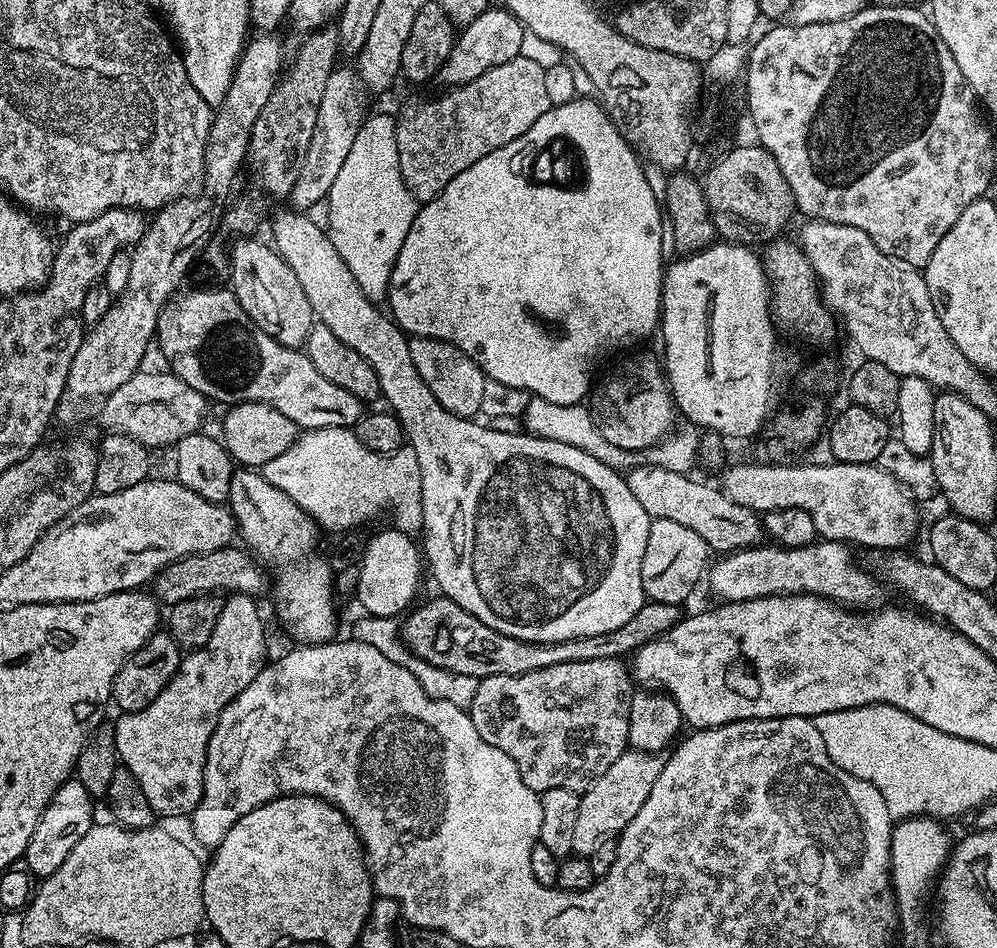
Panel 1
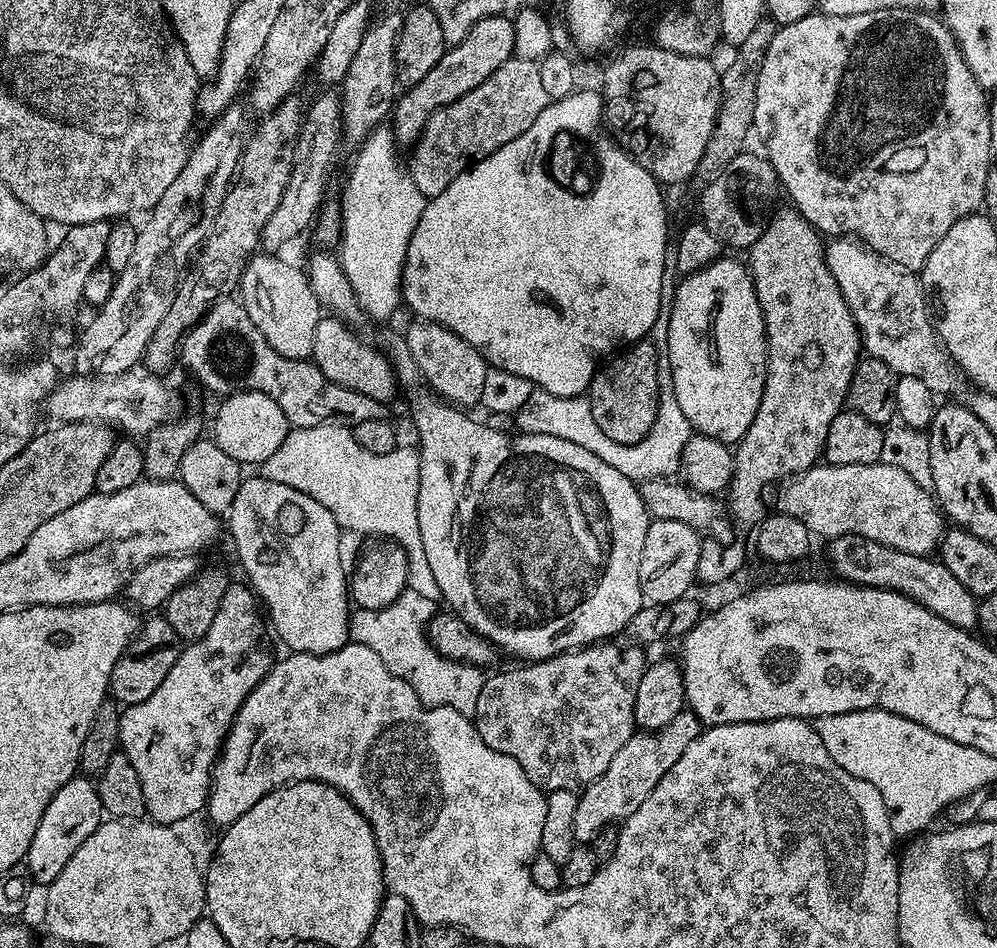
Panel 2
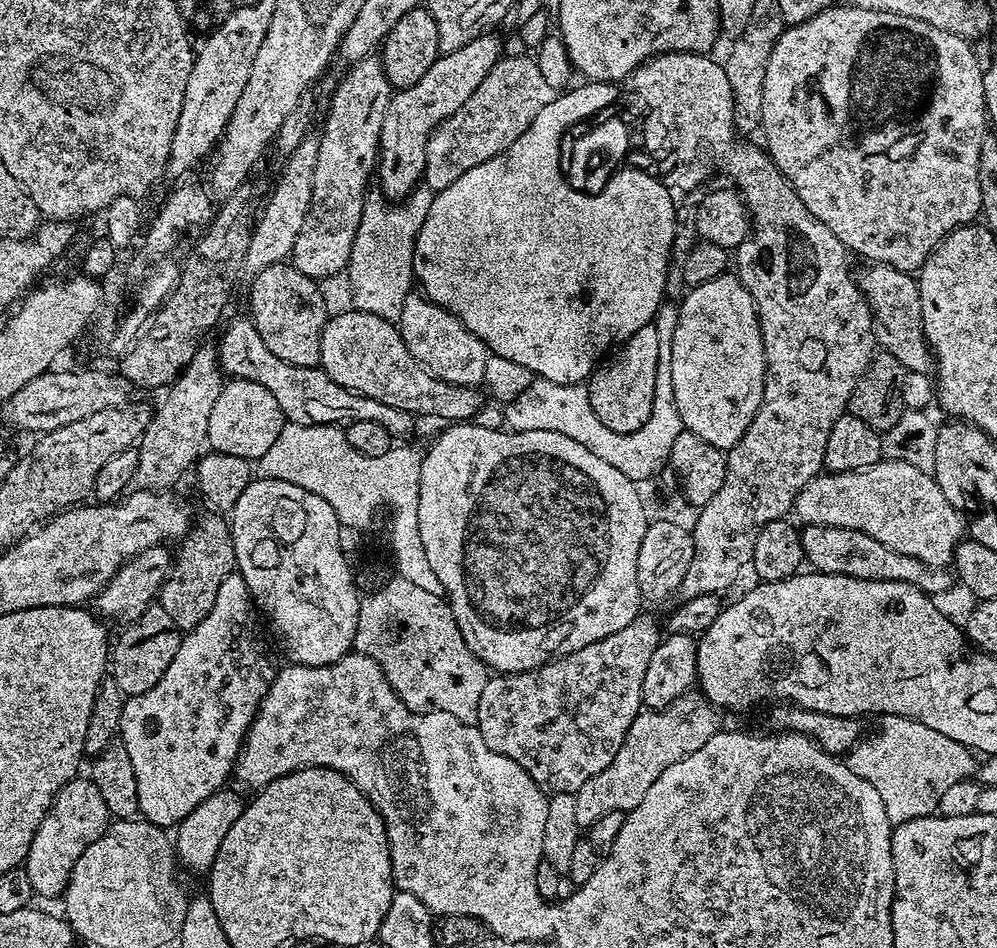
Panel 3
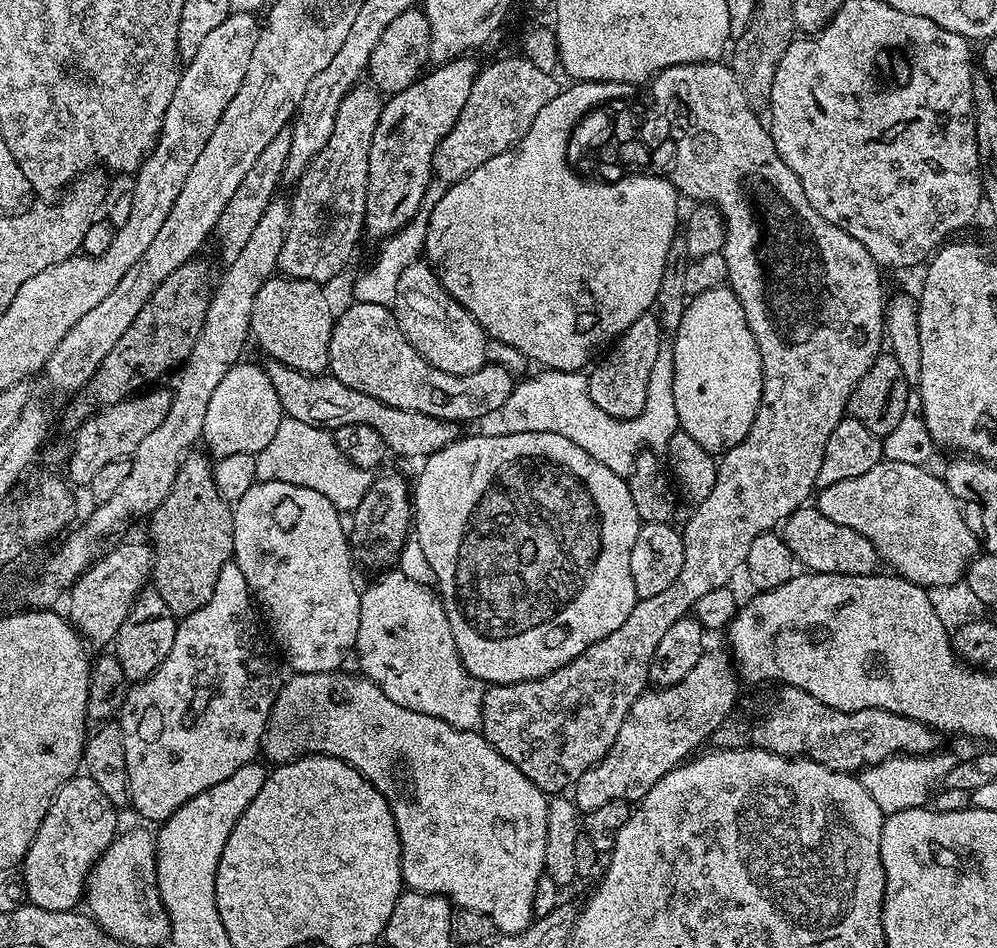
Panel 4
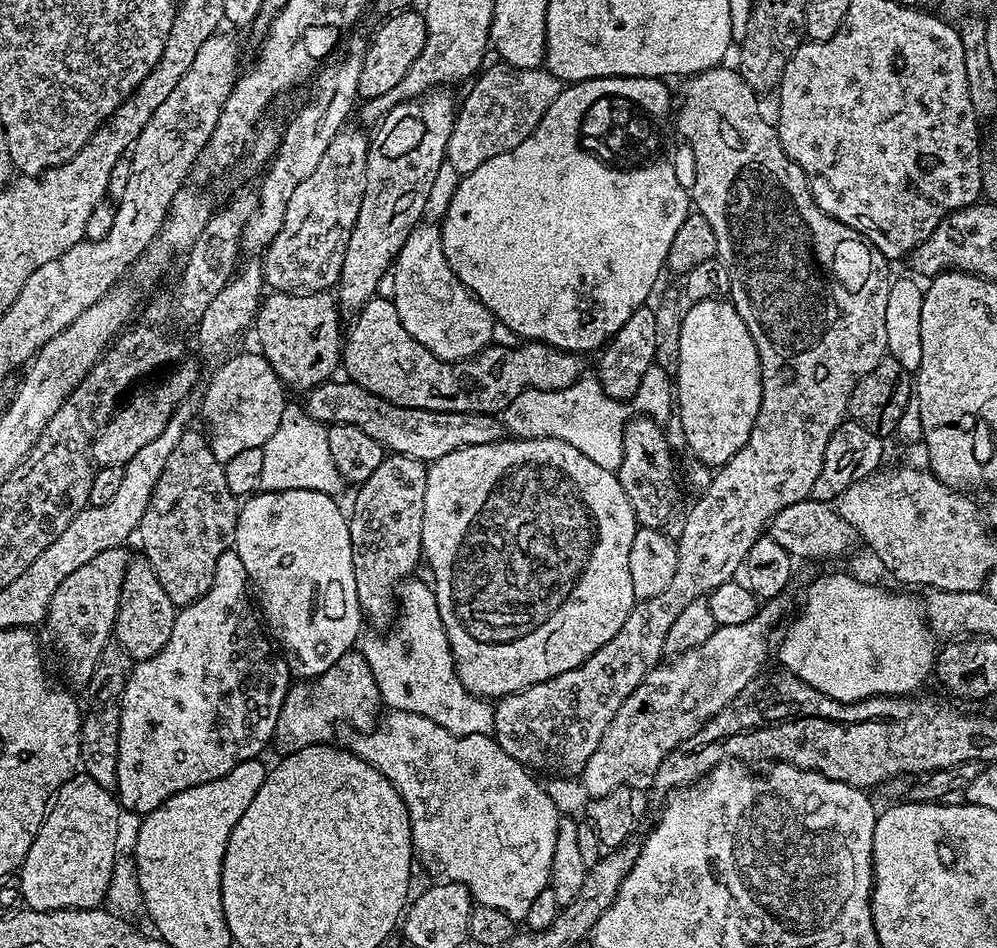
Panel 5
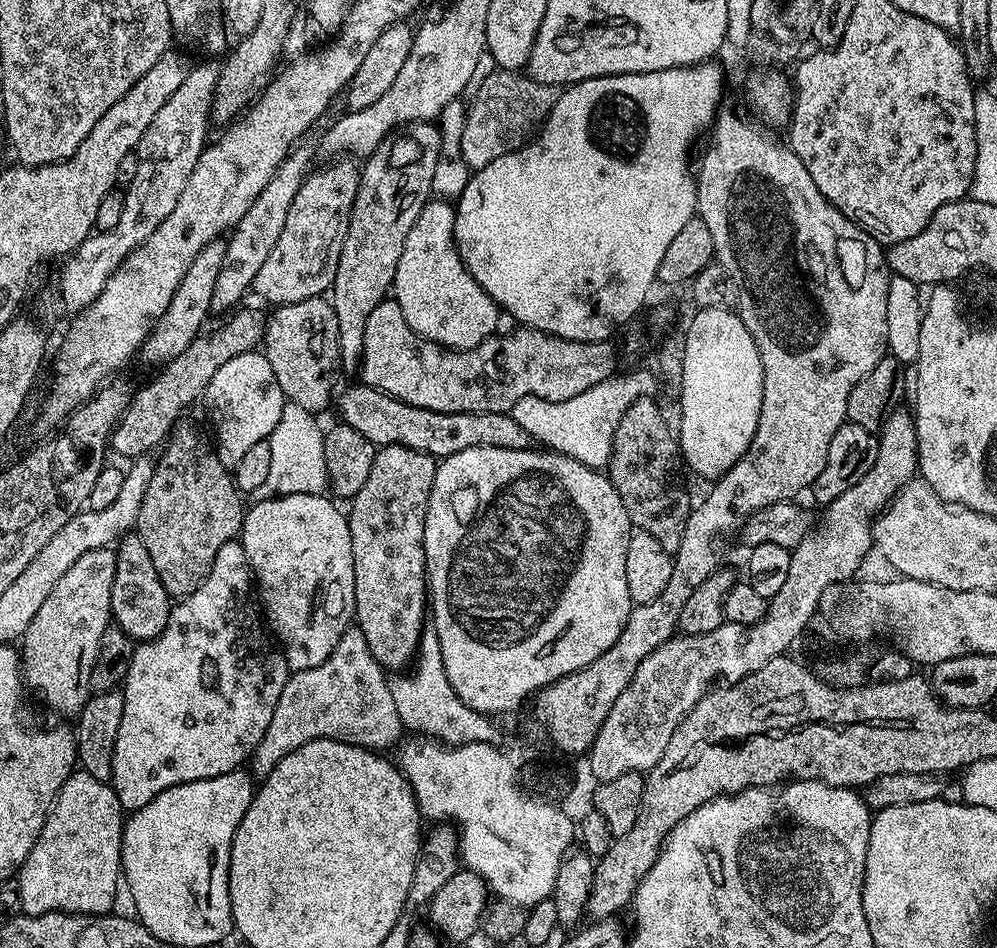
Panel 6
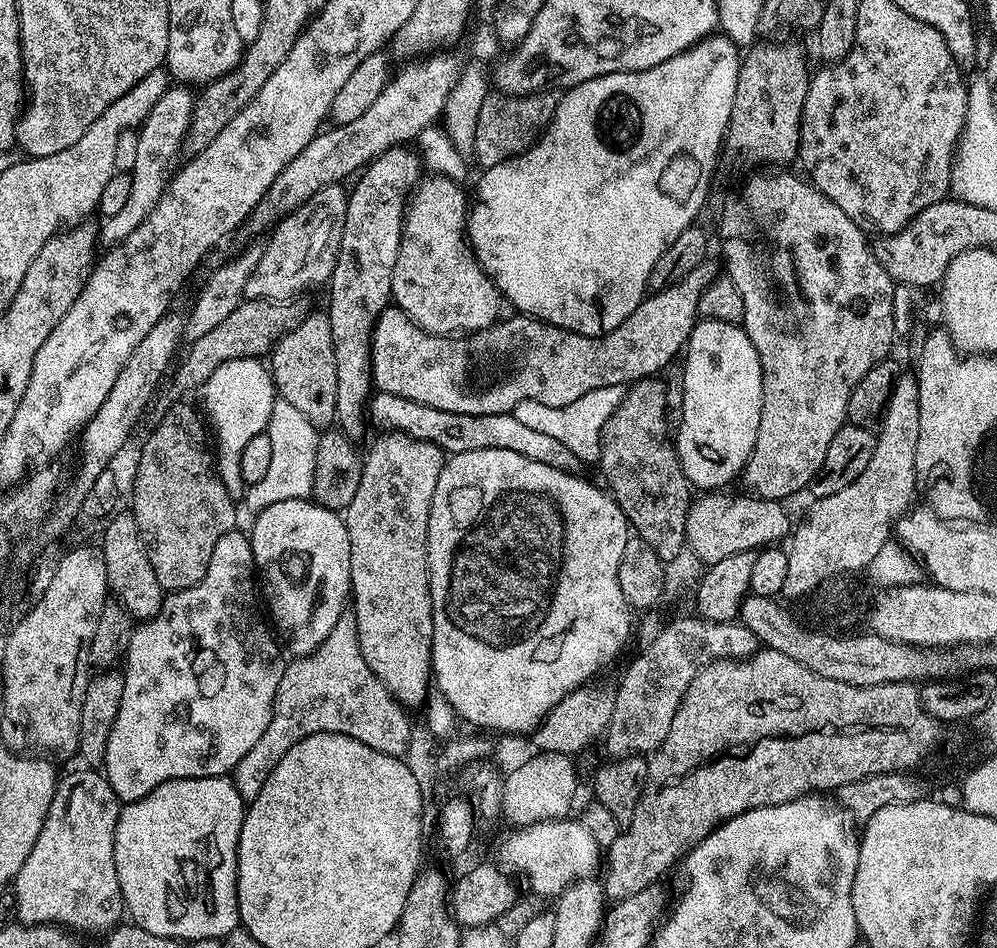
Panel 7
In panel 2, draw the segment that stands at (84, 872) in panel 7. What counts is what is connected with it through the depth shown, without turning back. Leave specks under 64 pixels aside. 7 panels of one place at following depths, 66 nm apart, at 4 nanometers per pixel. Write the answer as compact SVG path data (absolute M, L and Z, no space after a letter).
M83 774L72 777L66 786L50 798L50 806L46 806L46 814L42 814L42 822L38 822L38 830L34 830L34 842L30 842L30 850L26 857L28 875L41 886L47 886L62 874L62 866L70 862L74 850L94 834L94 830L102 822L100 795L95 783Z

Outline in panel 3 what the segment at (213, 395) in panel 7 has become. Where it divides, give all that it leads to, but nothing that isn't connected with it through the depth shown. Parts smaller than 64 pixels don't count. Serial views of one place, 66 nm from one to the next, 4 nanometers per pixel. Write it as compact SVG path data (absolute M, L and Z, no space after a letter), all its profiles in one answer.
M232 378L218 394L218 402L214 402L214 410L210 413L207 447L214 452L234 454L234 458L258 462L262 454L266 454L266 450L274 446L285 423L282 406L278 406L274 394L270 394L266 386Z

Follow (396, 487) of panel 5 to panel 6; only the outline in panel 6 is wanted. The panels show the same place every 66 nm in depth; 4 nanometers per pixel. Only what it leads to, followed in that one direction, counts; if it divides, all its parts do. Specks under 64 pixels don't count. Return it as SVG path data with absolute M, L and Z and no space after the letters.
M401 444L383 445L377 451L374 466L370 466L370 478L366 478L362 490L352 497L352 509L346 512L354 554L354 624L362 630L366 646L370 646L370 654L374 654L380 667L385 670L404 670L413 663L416 650L420 647L420 635L426 627L430 589L424 553L424 523L437 463L437 457L425 452Z

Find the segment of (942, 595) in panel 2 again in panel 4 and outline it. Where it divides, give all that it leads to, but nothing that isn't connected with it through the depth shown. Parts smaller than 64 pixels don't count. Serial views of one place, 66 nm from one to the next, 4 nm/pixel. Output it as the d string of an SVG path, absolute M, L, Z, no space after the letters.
M805 506L789 516L782 525L782 535L797 561L810 572L870 576L882 564L870 538L862 538L862 534L858 534L858 530L850 530L850 526L830 522L830 518L826 518L826 514L819 512L815 506Z

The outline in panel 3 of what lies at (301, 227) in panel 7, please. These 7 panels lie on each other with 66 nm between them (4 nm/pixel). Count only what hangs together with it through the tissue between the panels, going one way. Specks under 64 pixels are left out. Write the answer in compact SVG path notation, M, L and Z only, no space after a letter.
M379 55L362 58L347 70L328 104L324 134L318 138L318 166L314 166L312 175L310 206L306 210L306 222L302 222L298 238L294 238L290 257L293 268L317 282L324 282L327 276L336 276L339 272L341 275L347 269L366 203L368 175L371 172L373 175L378 164L382 118L386 118L394 91Z

